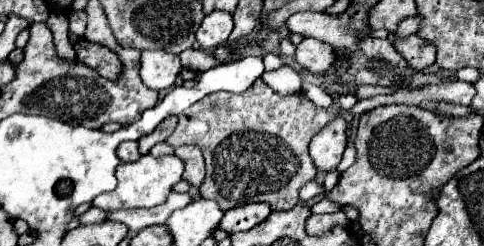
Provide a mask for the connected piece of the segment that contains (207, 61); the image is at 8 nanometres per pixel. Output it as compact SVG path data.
M188 49L188 51L182 51L180 53L180 61L182 61L182 67L184 69L190 69L190 71L208 71L210 67L214 65L220 65L224 61L218 61L216 55L212 51L194 51L194 49Z

